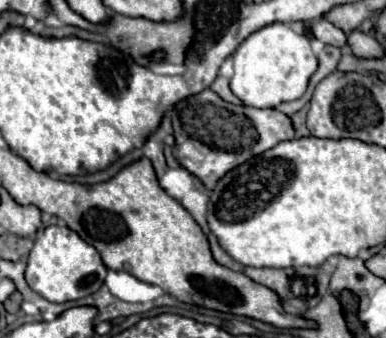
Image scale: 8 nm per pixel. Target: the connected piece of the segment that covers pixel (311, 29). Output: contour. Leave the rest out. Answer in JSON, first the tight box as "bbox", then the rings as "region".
{"bbox":[305,18,347,48],"region":[[[321,18],[317,22],[309,22],[309,24],[305,24],[305,28],[307,28],[307,32],[311,36],[315,36],[317,40],[321,40],[323,44],[333,44],[333,46],[339,46],[339,48],[345,46],[345,40],[347,40],[345,32],[339,30],[339,28],[335,28],[325,18]]]}

